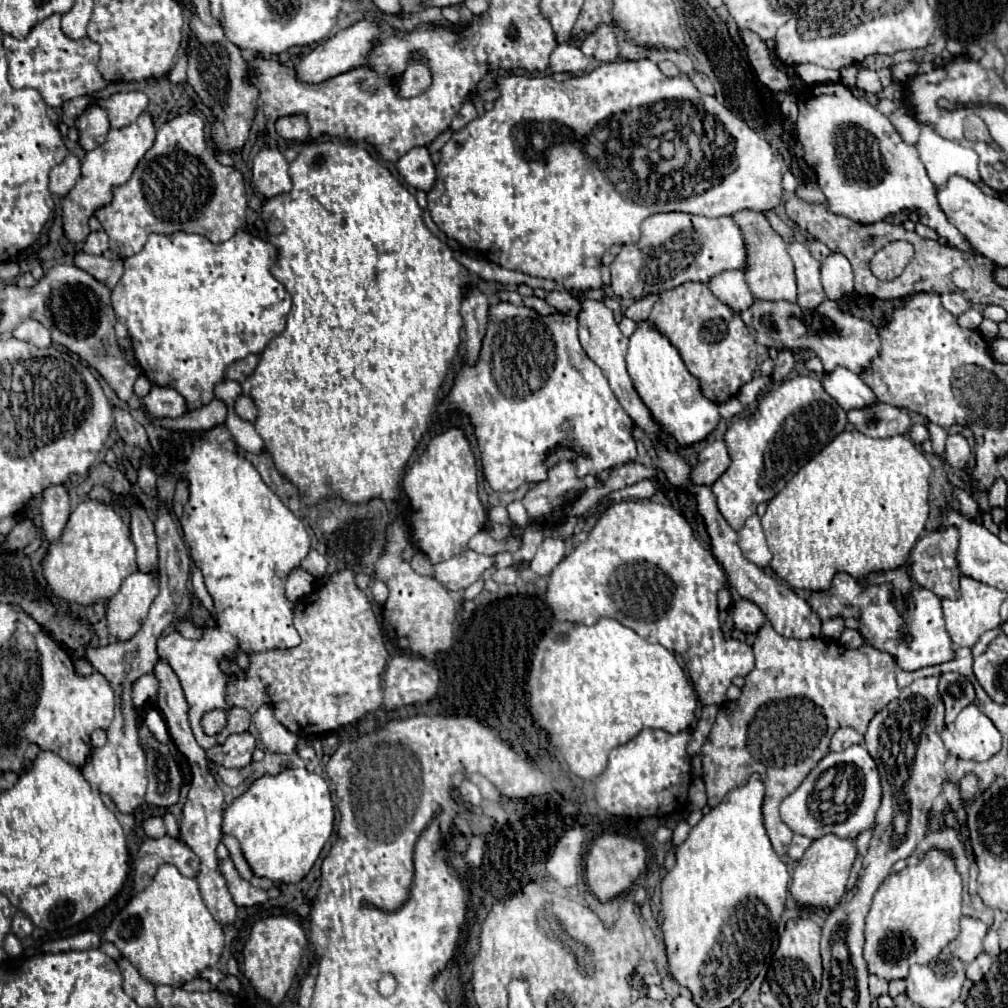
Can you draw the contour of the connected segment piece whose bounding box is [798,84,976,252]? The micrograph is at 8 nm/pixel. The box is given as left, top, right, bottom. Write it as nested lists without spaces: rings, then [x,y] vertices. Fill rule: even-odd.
[[[844,84],[812,86],[798,98],[798,110],[798,142],[804,146],[804,160],[814,168],[818,184],[834,214],[870,224],[908,208],[920,216],[922,224],[946,238],[948,246],[976,252],[944,216],[918,150],[904,144],[884,114],[876,112],[868,102],[858,100]]]

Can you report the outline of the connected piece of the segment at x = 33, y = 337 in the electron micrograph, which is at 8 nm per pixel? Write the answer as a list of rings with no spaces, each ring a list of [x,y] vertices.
[[[26,320],[22,322],[14,332],[12,332],[14,338],[18,340],[24,340],[28,344],[34,344],[38,348],[48,348],[52,344],[50,340],[50,332],[36,320]]]

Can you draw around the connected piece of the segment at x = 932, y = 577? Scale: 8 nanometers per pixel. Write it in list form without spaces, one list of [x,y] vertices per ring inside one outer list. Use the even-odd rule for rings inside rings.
[[[946,528],[946,530],[934,530],[928,532],[924,538],[920,538],[912,552],[910,552],[910,578],[932,590],[938,598],[958,598],[960,596],[960,570],[956,562],[956,546],[958,546],[958,530],[956,528]]]

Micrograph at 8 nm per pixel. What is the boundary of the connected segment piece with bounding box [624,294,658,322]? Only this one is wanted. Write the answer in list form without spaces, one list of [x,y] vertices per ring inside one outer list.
[[[650,294],[650,296],[646,296],[646,298],[640,298],[640,300],[636,300],[632,306],[628,306],[628,310],[624,312],[624,316],[626,316],[626,318],[630,318],[630,320],[634,320],[634,322],[648,320],[648,316],[650,316],[650,310],[652,310],[652,306],[654,306],[656,298],[658,298],[658,296]]]

